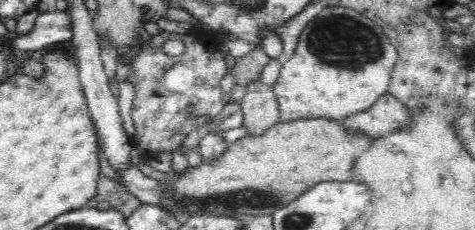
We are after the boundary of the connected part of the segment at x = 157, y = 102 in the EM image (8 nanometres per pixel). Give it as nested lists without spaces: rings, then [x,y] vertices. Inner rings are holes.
[[[163,30],[141,46],[141,51],[128,64],[132,69],[128,81],[136,89],[131,110],[136,134],[131,139],[142,155],[150,157],[161,152],[179,151],[190,132],[222,112],[225,104],[220,82],[228,67],[220,52],[216,54],[212,56],[200,38]],[[172,39],[182,40],[185,52],[177,56],[164,52],[164,42]],[[190,107],[193,110],[189,115],[187,111]]]

